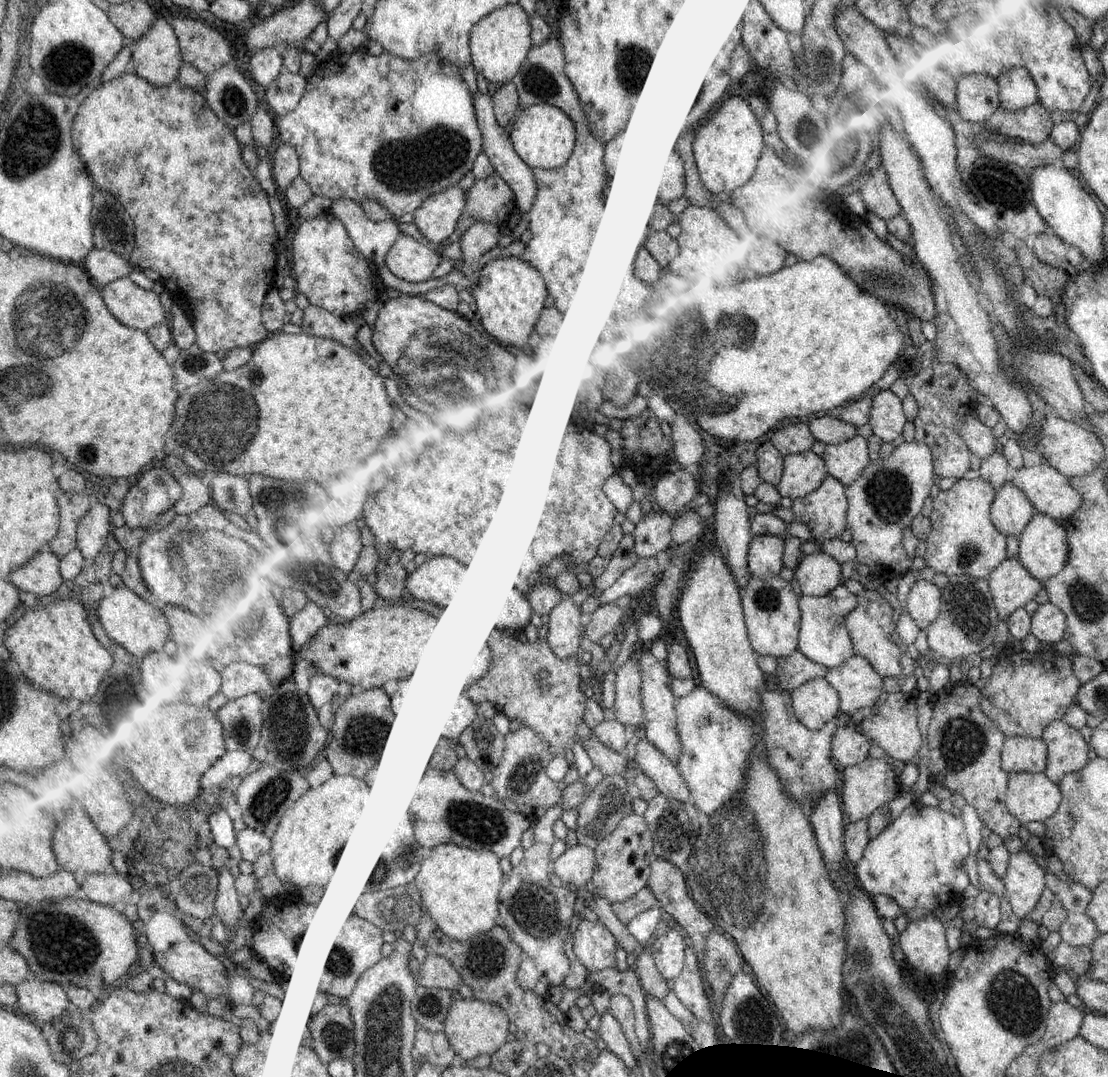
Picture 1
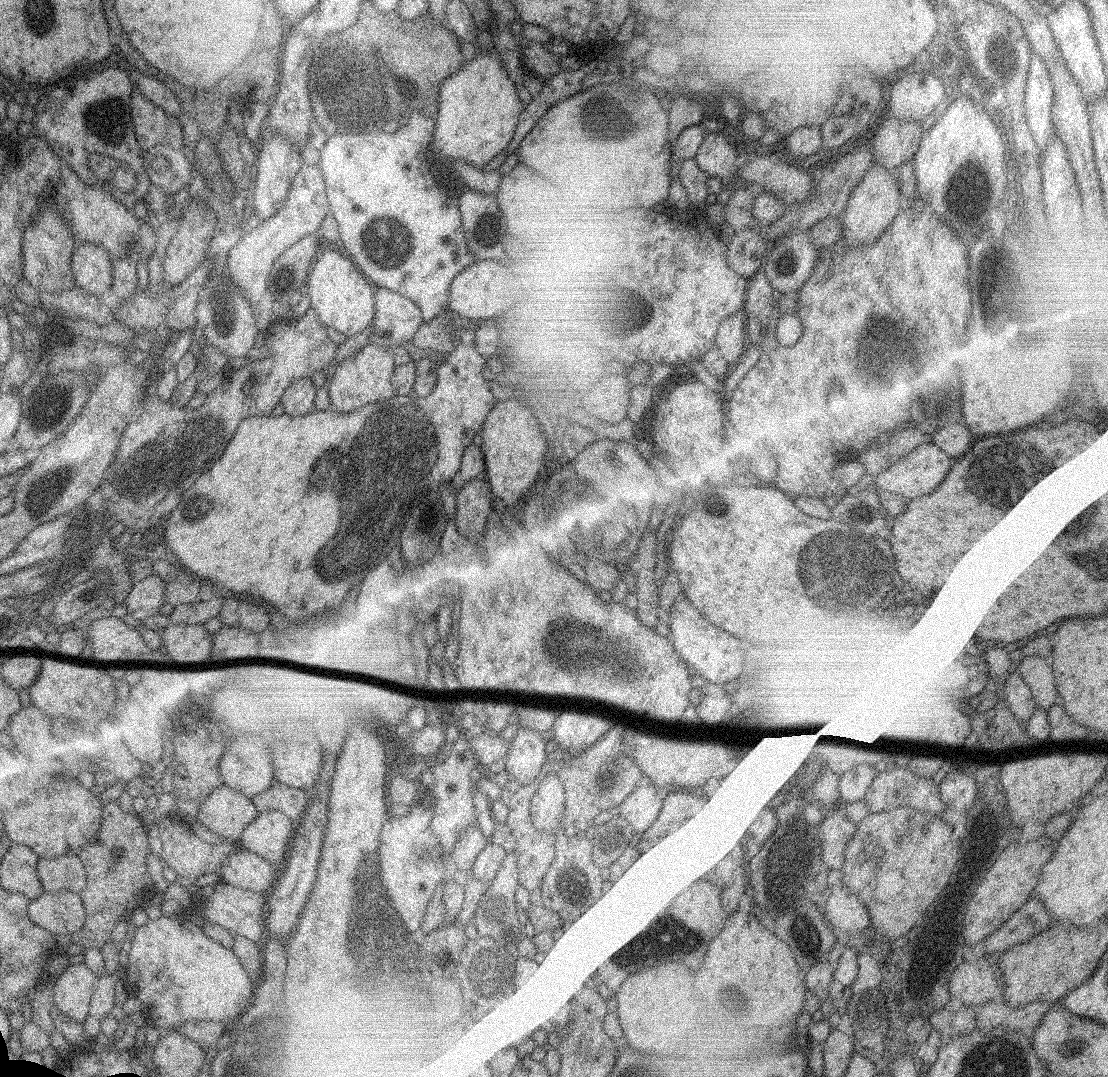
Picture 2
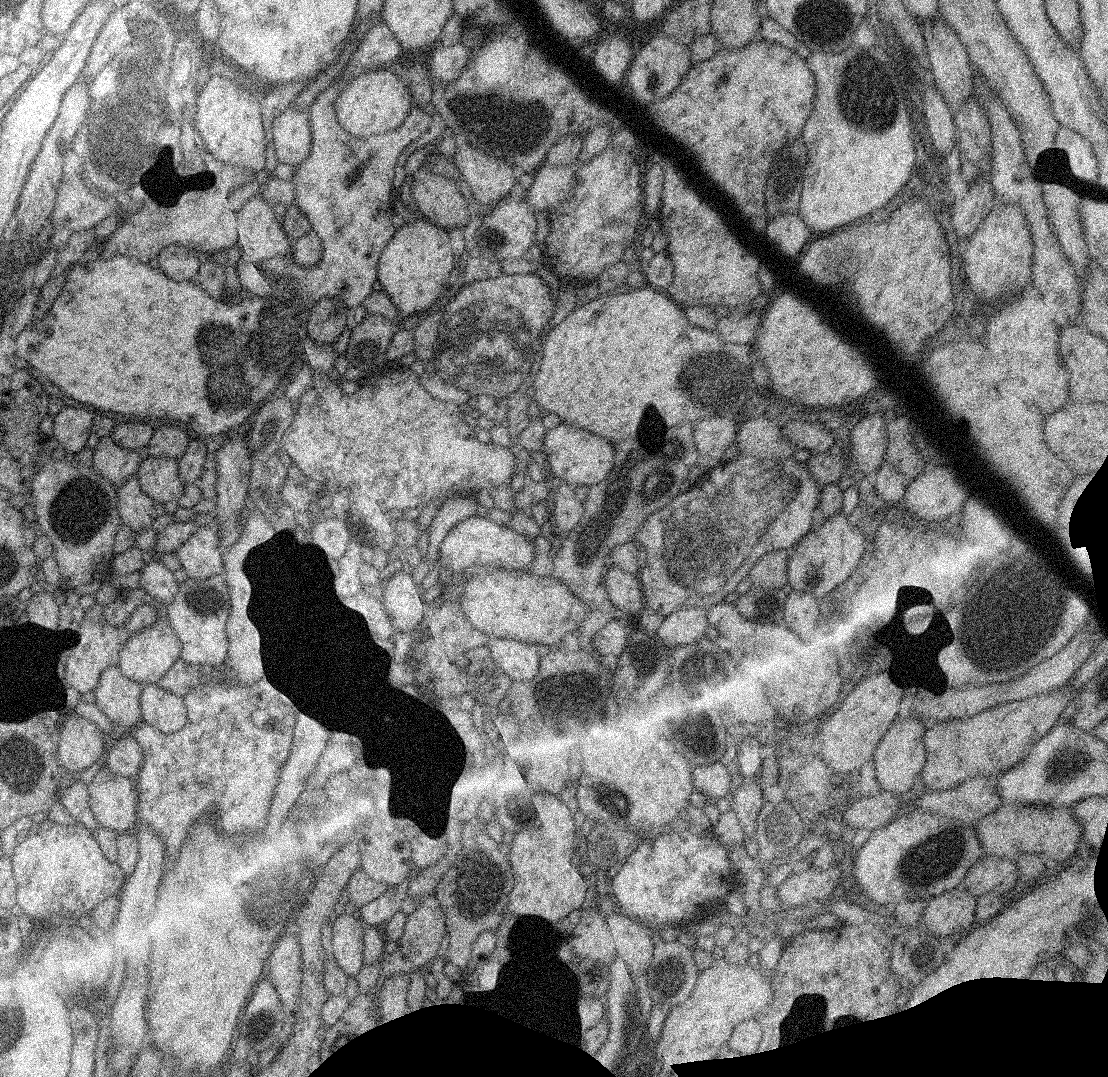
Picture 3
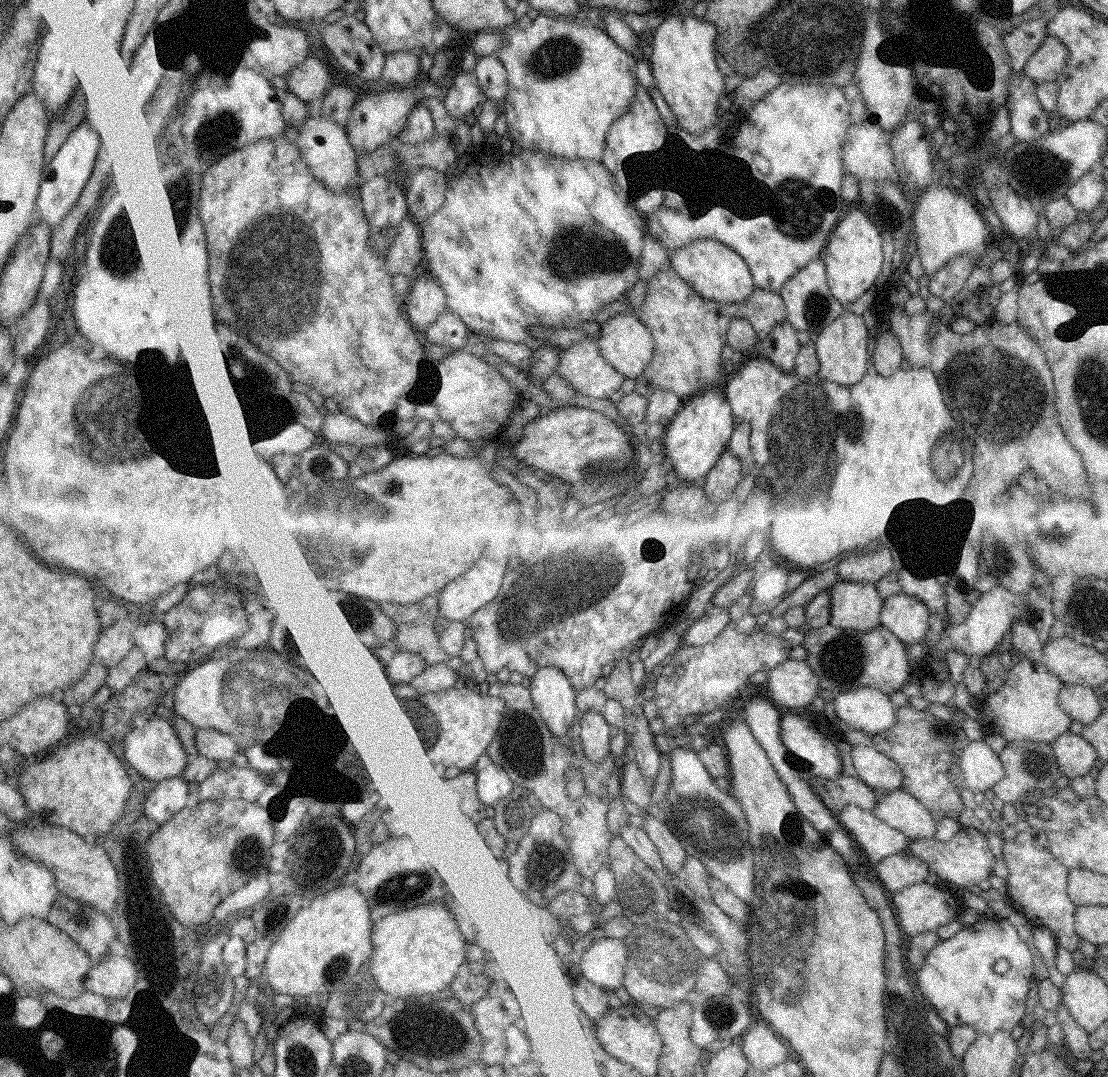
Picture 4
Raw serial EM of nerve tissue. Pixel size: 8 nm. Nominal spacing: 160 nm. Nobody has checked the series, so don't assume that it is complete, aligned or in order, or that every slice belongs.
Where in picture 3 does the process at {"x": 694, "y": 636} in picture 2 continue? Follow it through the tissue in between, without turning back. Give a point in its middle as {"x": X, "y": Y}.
{"x": 580, "y": 459}

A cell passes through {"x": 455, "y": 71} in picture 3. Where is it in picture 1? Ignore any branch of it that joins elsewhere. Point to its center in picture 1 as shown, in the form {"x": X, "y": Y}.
{"x": 495, "y": 143}

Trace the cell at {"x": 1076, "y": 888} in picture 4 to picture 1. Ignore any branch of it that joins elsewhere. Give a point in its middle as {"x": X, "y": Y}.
{"x": 1027, "y": 755}

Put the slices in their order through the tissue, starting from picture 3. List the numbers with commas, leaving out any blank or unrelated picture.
3, 1, 2, 4

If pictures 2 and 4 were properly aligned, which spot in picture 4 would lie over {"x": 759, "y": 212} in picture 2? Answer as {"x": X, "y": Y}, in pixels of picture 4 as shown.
{"x": 423, "y": 136}

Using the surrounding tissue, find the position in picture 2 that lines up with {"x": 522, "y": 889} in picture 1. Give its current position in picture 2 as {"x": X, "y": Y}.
{"x": 597, "y": 1024}

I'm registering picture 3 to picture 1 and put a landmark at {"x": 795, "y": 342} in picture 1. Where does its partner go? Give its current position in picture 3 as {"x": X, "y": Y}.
{"x": 158, "y": 348}

